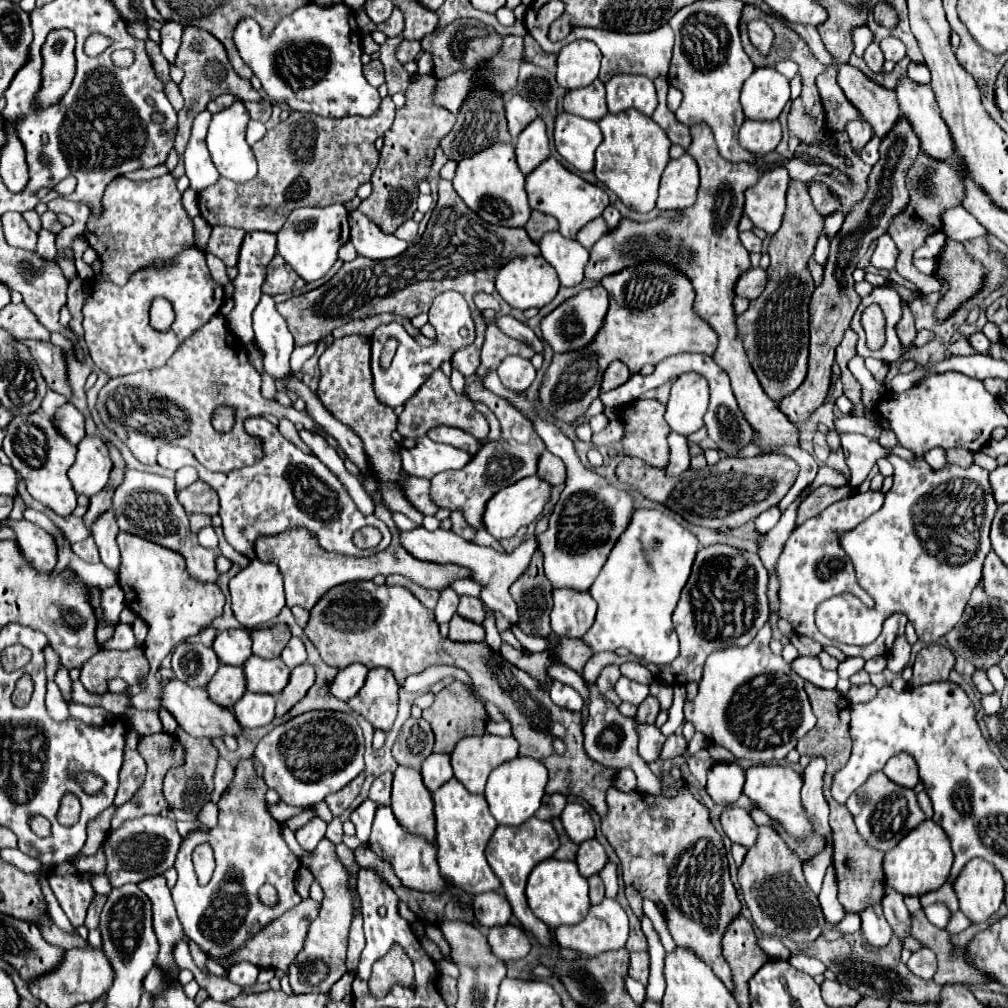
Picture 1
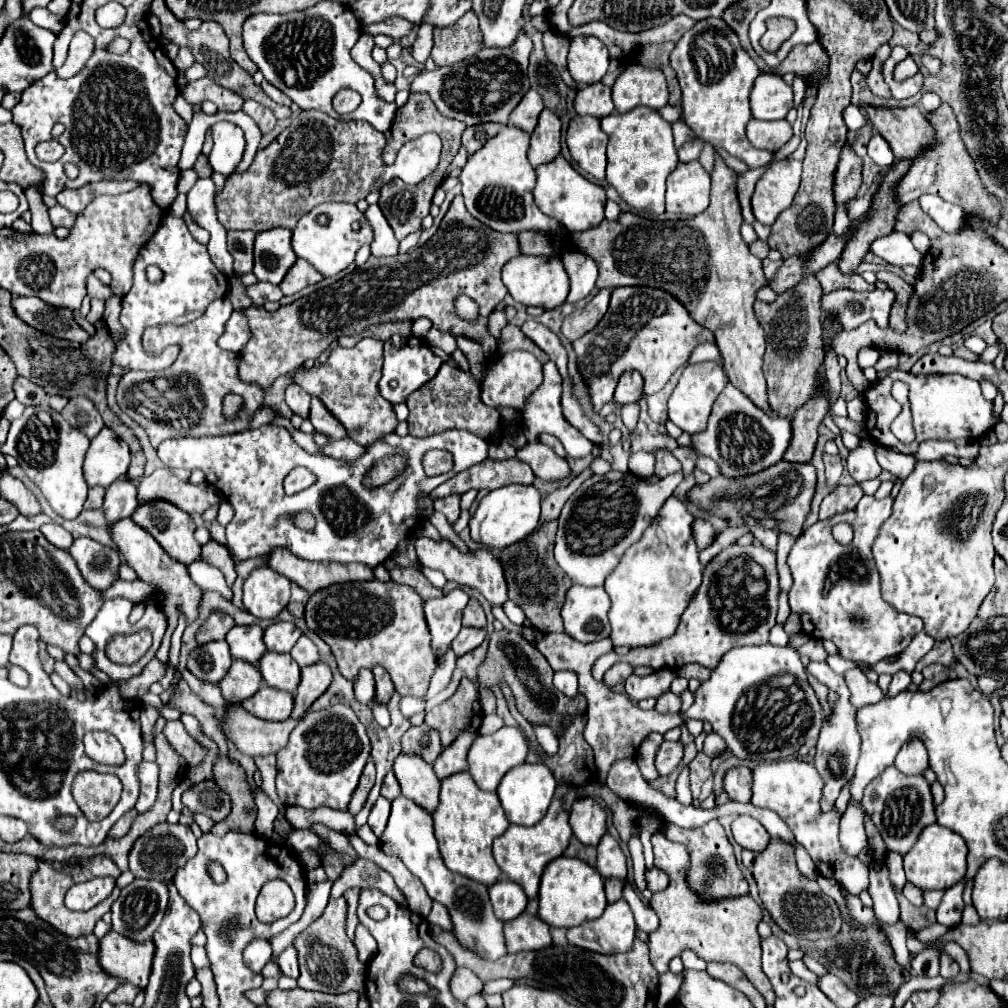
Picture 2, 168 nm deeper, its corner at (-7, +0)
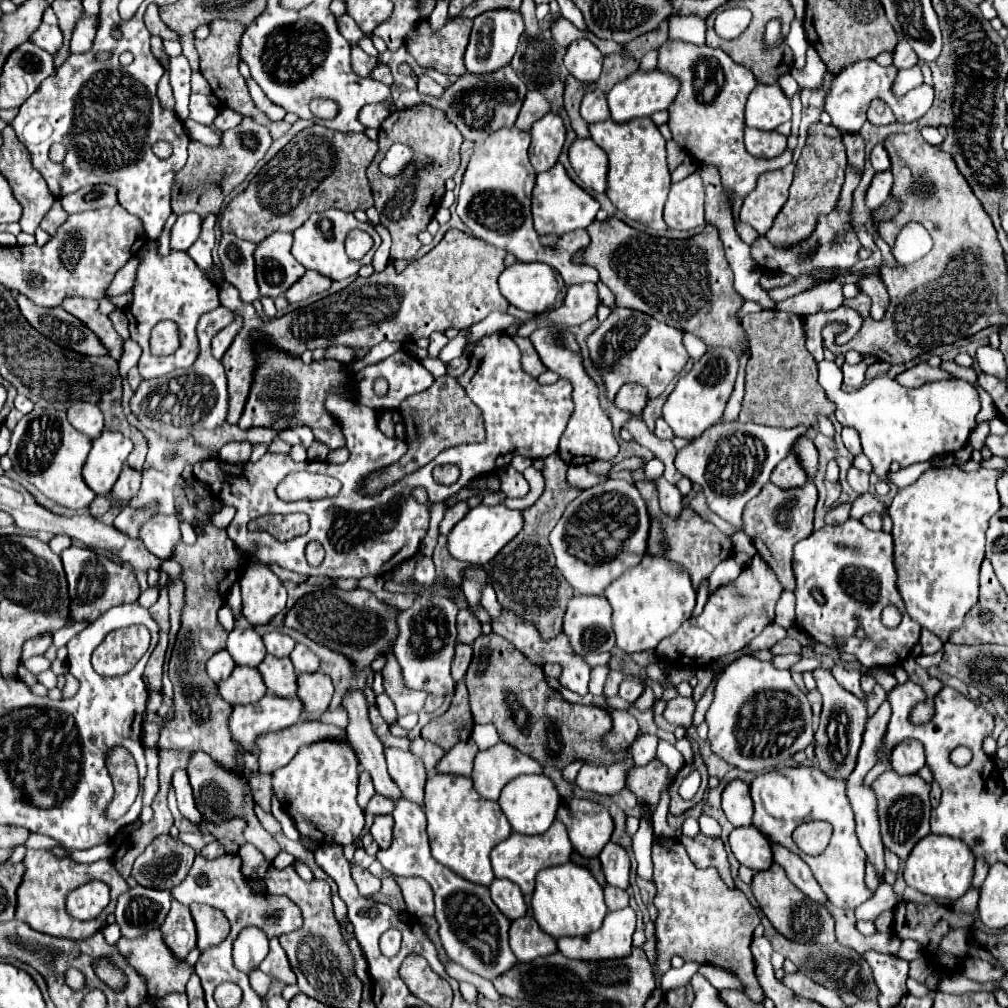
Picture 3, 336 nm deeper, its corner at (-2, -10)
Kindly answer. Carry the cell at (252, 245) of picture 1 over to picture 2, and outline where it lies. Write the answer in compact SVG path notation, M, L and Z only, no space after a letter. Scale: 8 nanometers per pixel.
M274 228L256 234L254 242L254 276L258 280L280 284L288 268L294 264L296 254L290 248L292 232Z

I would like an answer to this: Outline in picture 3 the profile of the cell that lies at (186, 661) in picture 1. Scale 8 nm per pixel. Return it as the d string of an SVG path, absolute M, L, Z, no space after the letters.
M221 650L221 652L213 654L213 658L209 658L209 662L207 662L207 674L215 682L221 682L221 680L229 678L233 668L235 668L235 662L233 662L233 658L227 650Z

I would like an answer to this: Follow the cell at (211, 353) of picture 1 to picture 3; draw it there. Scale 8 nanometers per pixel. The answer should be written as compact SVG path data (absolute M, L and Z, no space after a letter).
M219 306L201 316L197 334L199 334L199 358L191 368L171 372L159 380L143 380L131 398L131 410L137 414L141 424L147 428L171 438L181 440L187 438L197 428L217 428L225 422L227 416L227 378L223 372L223 364L211 354L213 336L229 326L235 320L233 312L225 306Z

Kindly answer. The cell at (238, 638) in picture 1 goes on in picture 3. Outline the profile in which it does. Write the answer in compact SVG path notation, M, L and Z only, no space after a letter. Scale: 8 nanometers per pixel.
M235 628L227 640L227 652L233 656L235 664L251 668L257 668L267 654L261 636L253 628Z

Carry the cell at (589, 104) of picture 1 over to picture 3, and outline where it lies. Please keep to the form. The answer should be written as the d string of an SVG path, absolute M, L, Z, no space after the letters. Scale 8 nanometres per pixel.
M601 90L587 92L583 96L583 102L581 102L581 116L589 124L607 120L609 118L609 108L607 108L607 96L605 96L605 92L601 92Z

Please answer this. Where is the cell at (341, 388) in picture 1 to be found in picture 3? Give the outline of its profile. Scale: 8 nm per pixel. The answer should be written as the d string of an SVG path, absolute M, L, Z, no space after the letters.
M263 332L251 334L251 344L255 350L255 358L259 358L259 364L255 366L253 374L253 384L249 390L249 398L245 404L245 410L239 420L241 430L249 428L271 428L271 430L287 430L295 426L309 426L319 442L323 442L329 450L337 450L345 446L343 432L339 424L333 420L331 414L325 410L325 394L329 388L335 384L345 384L349 390L353 390L355 396L355 386L351 374L343 368L341 362L337 360L313 360L311 364L305 364L301 358L291 358L291 354L283 354L283 350L275 350L271 346L271 340Z

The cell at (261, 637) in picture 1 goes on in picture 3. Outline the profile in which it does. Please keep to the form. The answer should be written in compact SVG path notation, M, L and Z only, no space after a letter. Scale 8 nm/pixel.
M269 632L263 636L263 642L267 646L267 652L281 658L281 656L289 656L295 648L295 640L291 636L285 636L281 632Z

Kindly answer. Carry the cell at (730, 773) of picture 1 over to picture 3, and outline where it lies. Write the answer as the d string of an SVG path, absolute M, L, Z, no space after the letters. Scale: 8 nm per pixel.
M733 780L723 790L723 812L733 826L747 826L753 818L753 802L749 794L749 784L743 780Z

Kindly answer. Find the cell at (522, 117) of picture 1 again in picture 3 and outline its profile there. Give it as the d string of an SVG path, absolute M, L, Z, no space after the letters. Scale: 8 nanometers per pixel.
M535 90L533 92L527 92L525 102L523 102L523 108L519 112L519 118L517 118L515 126L519 130L525 130L527 132L527 130L531 130L531 124L535 120L539 120L541 116L545 116L549 110L551 110L551 106L549 106L547 98L543 98L543 94L539 94Z

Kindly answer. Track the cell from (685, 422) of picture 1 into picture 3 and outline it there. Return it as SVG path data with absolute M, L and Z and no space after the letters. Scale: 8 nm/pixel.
M707 348L707 354L693 364L693 368L681 376L663 404L663 418L675 432L683 438L699 438L703 430L717 424L735 388L735 378L739 370L739 356L731 348Z

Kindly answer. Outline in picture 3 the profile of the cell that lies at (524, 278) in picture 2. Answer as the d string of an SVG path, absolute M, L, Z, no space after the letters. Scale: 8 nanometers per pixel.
M515 262L515 264L507 266L499 276L499 288L509 304L517 306L519 310L531 312L531 314L551 312L551 310L559 308L563 304L563 294L567 292L563 278L559 278L559 274L543 262L531 262L531 264Z

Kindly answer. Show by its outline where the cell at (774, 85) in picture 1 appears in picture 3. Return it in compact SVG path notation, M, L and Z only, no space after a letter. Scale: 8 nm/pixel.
M757 84L749 94L745 124L759 130L775 130L779 124L791 120L791 104L777 84Z

